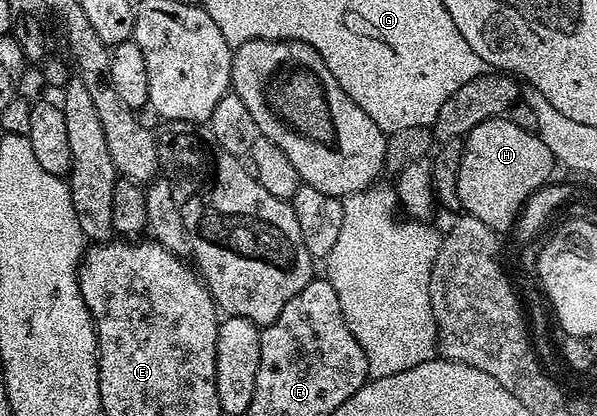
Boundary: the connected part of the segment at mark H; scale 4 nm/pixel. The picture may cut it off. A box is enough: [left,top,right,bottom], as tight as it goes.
[459,117,555,233]

